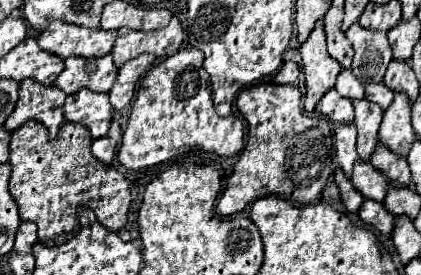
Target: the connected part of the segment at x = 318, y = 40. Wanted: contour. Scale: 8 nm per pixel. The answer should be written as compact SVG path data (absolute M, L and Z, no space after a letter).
M322 20L312 30L310 38L302 44L300 56L306 74L304 108L306 112L314 112L318 100L324 96L324 92L328 92L328 88L334 88L334 80L342 70L340 64L334 62L326 50L326 34Z

